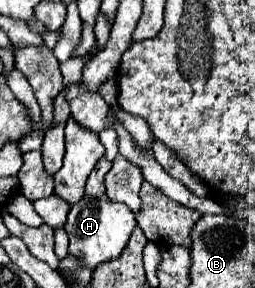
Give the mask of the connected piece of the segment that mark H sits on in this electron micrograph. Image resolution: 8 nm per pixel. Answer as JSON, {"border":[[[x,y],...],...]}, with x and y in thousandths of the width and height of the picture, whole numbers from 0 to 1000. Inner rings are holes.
{"border":[[[412,677],[396,691],[325,684],[310,705],[294,705],[271,726],[271,747],[263,747],[263,774],[255,774],[255,802],[271,816],[263,878],[278,892],[318,899],[325,927],[365,941],[396,913],[420,913],[435,899],[459,899],[459,885],[475,885],[529,781],[537,781],[529,747],[482,705],[443,705]]]}

